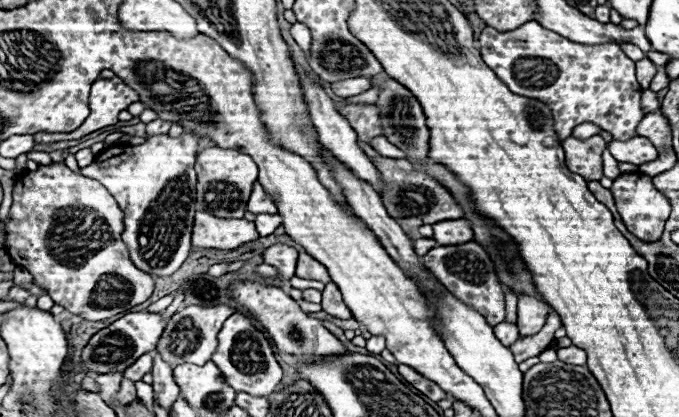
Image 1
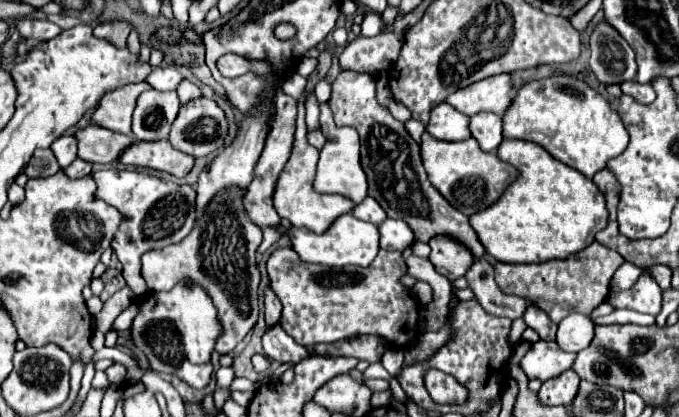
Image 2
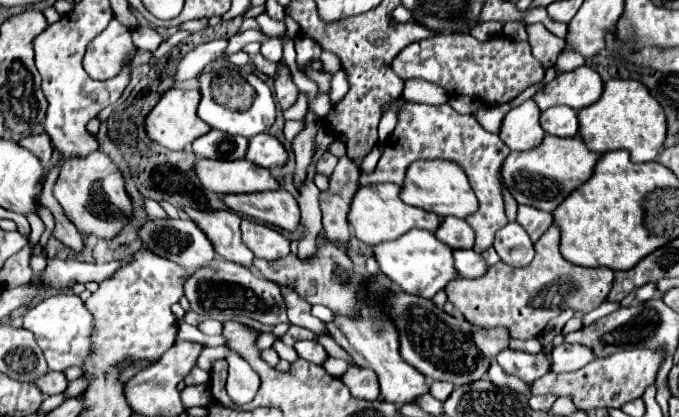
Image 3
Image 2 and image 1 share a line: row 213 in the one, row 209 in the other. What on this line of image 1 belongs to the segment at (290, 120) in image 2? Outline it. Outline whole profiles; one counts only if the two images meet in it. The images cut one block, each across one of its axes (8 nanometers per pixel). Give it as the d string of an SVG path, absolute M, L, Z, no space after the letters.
M256 182L250 202L248 202L248 212L252 214L276 214L276 206L272 204L272 198L262 190L262 186Z

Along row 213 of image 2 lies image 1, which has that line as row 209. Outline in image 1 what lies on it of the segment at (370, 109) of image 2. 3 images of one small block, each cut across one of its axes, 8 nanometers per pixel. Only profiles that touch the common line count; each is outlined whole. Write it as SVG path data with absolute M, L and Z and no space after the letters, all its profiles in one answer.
M382 156L370 158L372 164L376 166L380 180L382 180L382 188L378 190L382 196L382 202L388 210L388 214L402 226L402 230L408 236L414 236L416 228L424 226L424 224L436 224L442 220L456 220L462 218L462 208L454 202L452 194L442 188L438 182L434 182L432 178L424 176L424 174L414 174L414 172L406 172L410 170L410 162L408 160L388 160Z

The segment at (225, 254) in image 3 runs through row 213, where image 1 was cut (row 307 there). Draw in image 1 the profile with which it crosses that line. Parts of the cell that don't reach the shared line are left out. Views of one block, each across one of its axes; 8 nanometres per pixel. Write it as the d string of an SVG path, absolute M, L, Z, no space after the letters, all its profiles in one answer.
M222 304L222 306L186 306L184 310L178 310L164 328L164 334L160 336L160 342L156 346L156 352L168 362L172 368L180 362L196 362L202 366L212 358L212 354L218 348L216 334L220 332L224 320L236 312L234 306Z

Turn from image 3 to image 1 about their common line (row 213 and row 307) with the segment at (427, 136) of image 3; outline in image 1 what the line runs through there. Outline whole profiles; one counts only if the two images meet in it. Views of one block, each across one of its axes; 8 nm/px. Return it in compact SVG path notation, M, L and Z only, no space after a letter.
M466 242L466 244L458 244L458 246L436 246L428 254L424 254L420 260L424 262L424 266L428 266L428 270L448 290L452 290L452 294L456 298L474 306L486 318L486 322L490 326L504 322L504 316L506 316L506 312L504 312L504 292L502 292L502 286L496 278L494 264L492 264L492 260L488 258L488 254L482 246L478 246L476 242Z

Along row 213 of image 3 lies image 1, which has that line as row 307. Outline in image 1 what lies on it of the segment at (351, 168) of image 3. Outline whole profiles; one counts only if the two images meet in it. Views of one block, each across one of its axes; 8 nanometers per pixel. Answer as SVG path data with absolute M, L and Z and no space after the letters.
M332 282L326 284L326 288L324 288L324 292L322 292L322 310L328 312L328 314L334 316L334 318L340 318L340 320L352 318L348 306L346 306L344 300L342 300L342 294L340 294L338 286L332 284Z

